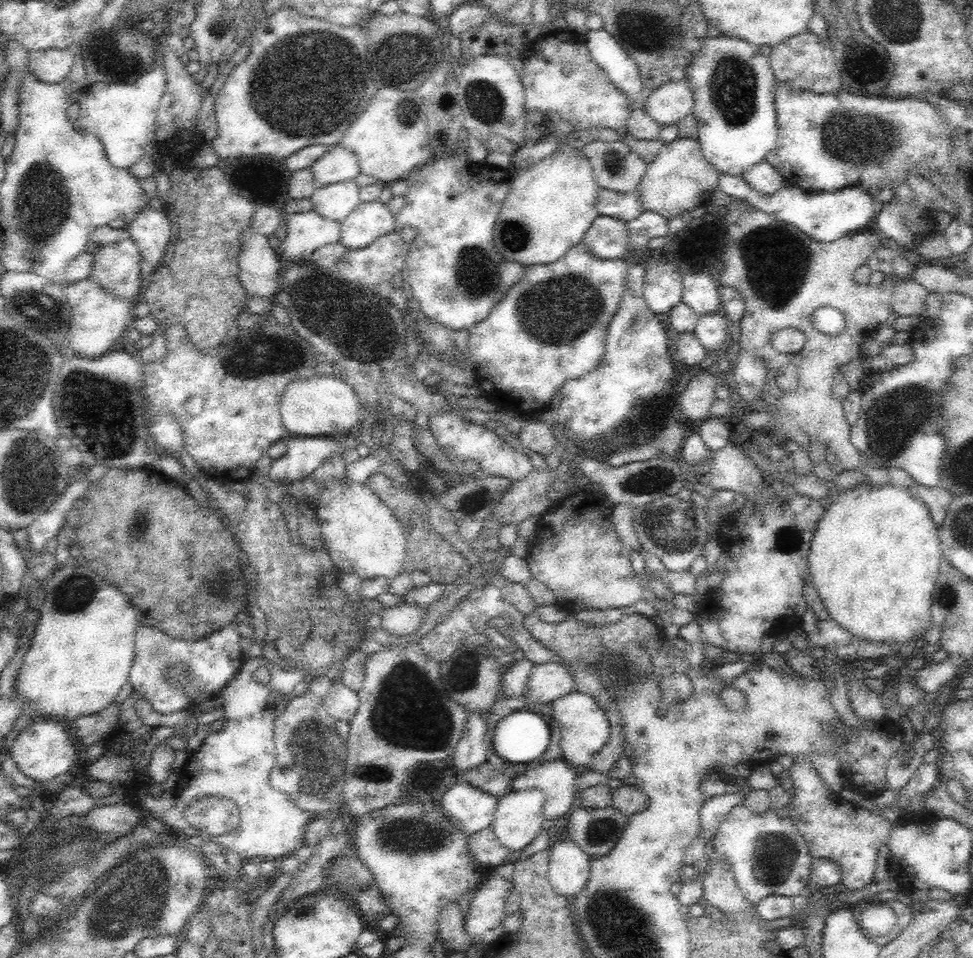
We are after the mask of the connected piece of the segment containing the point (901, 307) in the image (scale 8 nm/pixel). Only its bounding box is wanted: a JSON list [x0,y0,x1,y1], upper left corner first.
[892,278,929,317]

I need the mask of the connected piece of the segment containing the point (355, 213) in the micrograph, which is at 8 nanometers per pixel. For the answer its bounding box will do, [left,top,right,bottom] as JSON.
[339,201,395,250]

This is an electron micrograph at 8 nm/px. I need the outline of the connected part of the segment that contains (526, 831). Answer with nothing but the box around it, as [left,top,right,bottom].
[491,790,544,851]

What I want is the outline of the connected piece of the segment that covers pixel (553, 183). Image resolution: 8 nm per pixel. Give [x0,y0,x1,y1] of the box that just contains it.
[491,144,598,267]

